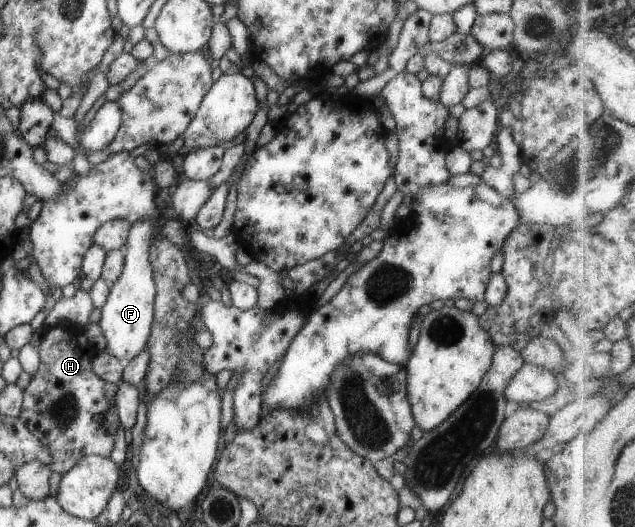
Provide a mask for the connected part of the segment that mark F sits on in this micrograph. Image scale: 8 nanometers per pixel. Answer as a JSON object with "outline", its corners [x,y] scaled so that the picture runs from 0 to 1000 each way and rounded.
{"outline":[[[216,417],[205,433],[195,467],[195,512],[189,528],[178,535],[167,577],[159,584],[156,619],[167,643],[165,668],[183,676],[200,691],[231,658],[244,602],[244,562],[247,558],[239,505],[236,505],[236,463],[243,450],[246,417]]]}

